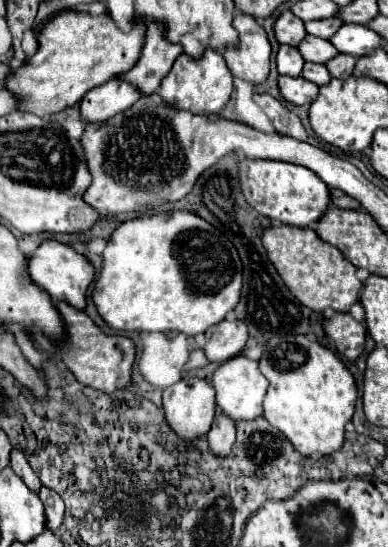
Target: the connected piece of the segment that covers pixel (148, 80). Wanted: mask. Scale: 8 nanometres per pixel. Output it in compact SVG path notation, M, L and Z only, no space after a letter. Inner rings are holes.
M148 20L146 44L142 54L132 70L122 74L120 78L140 88L144 96L156 92L160 88L162 78L170 72L176 56L182 52L180 44L172 44L164 36L164 24L156 20Z

